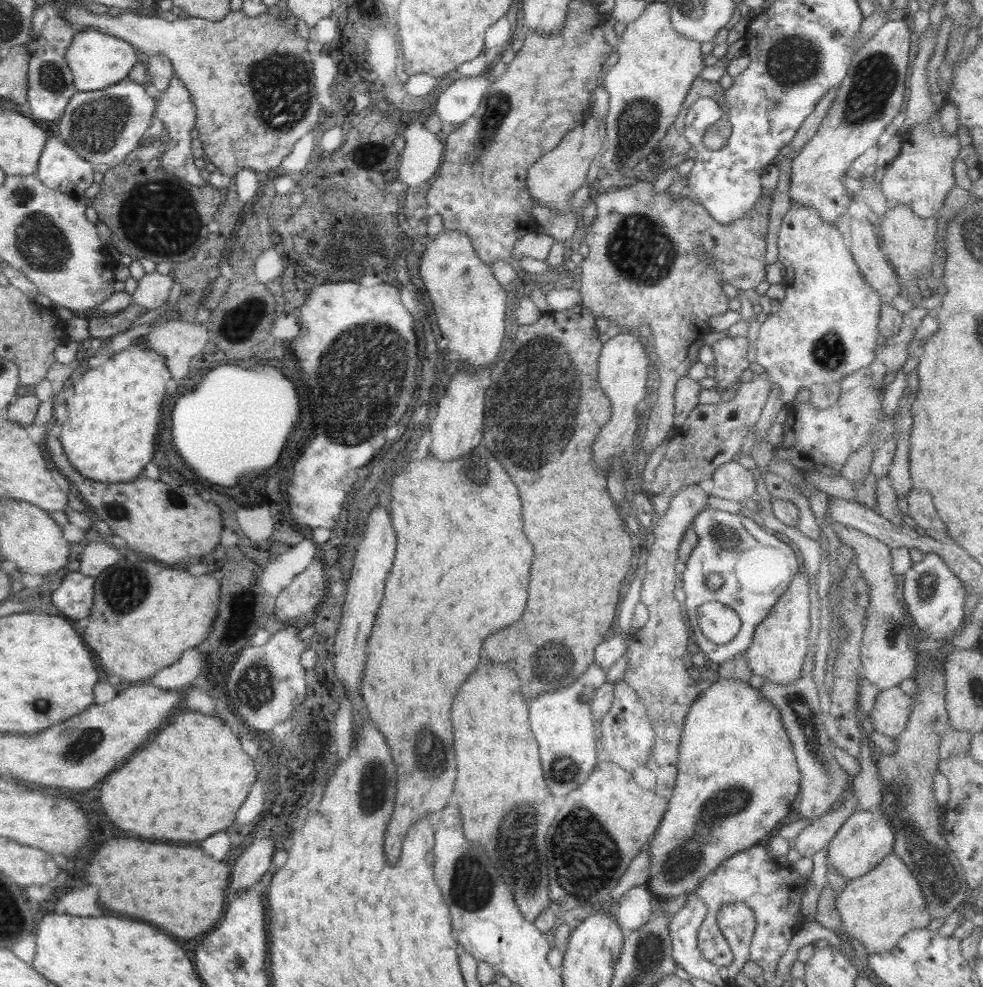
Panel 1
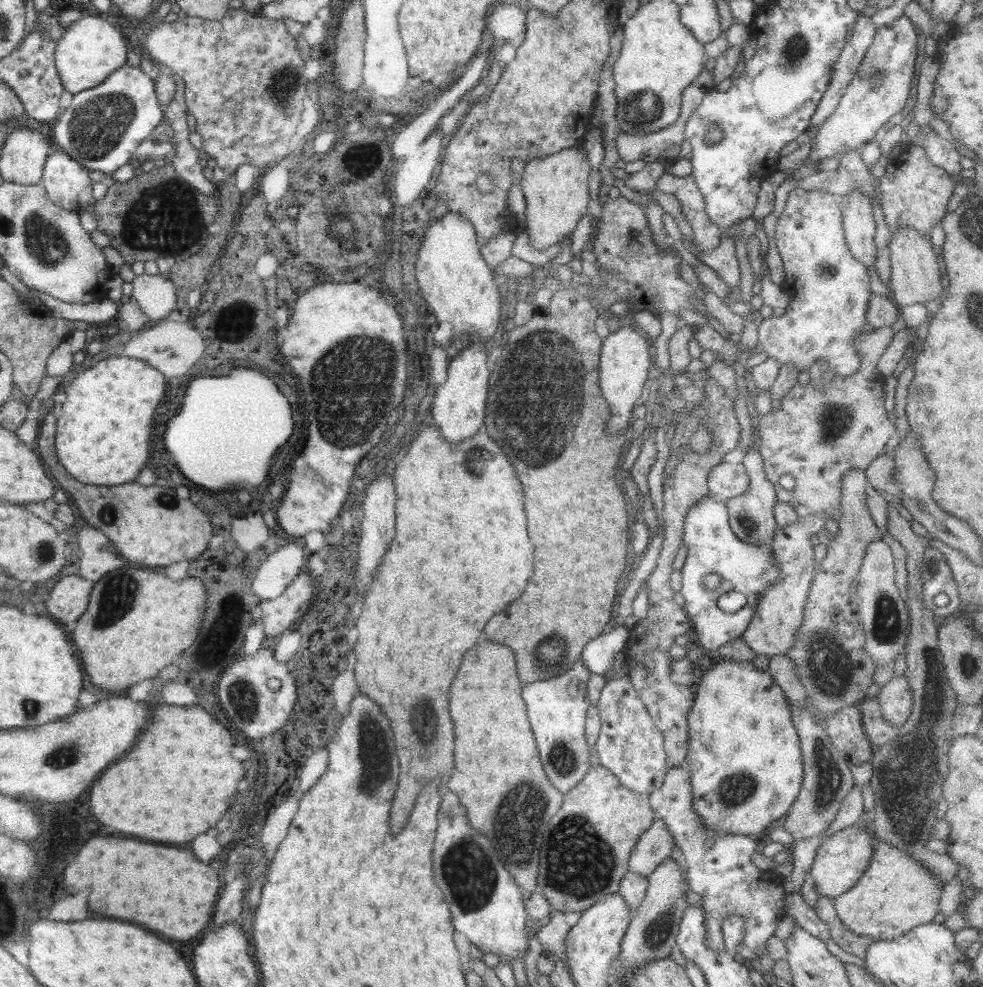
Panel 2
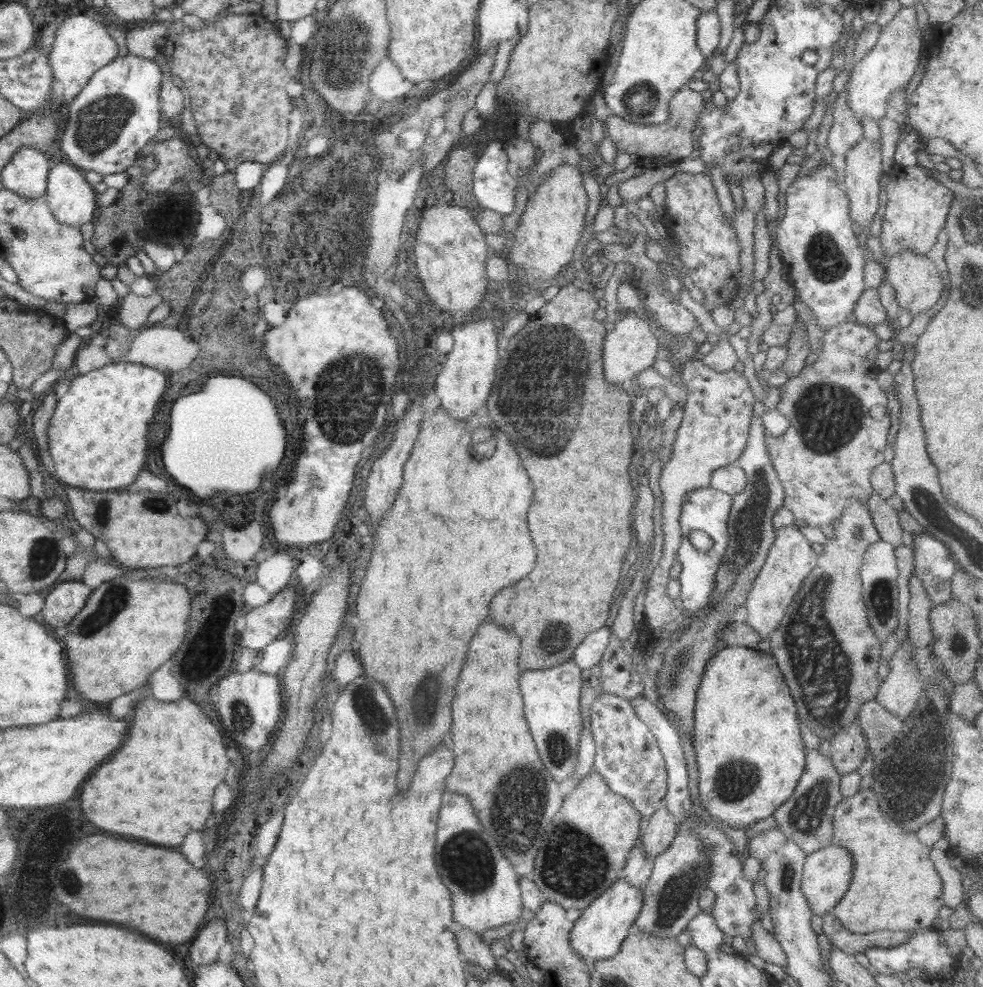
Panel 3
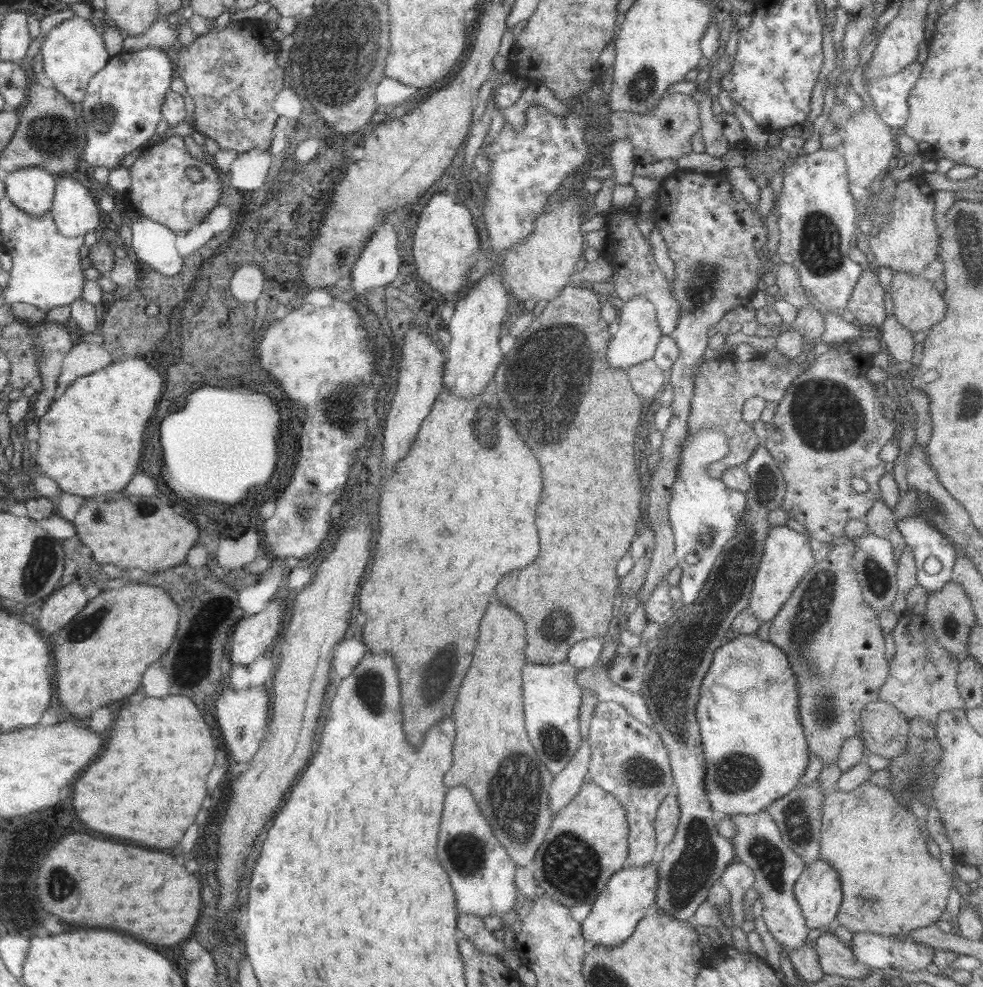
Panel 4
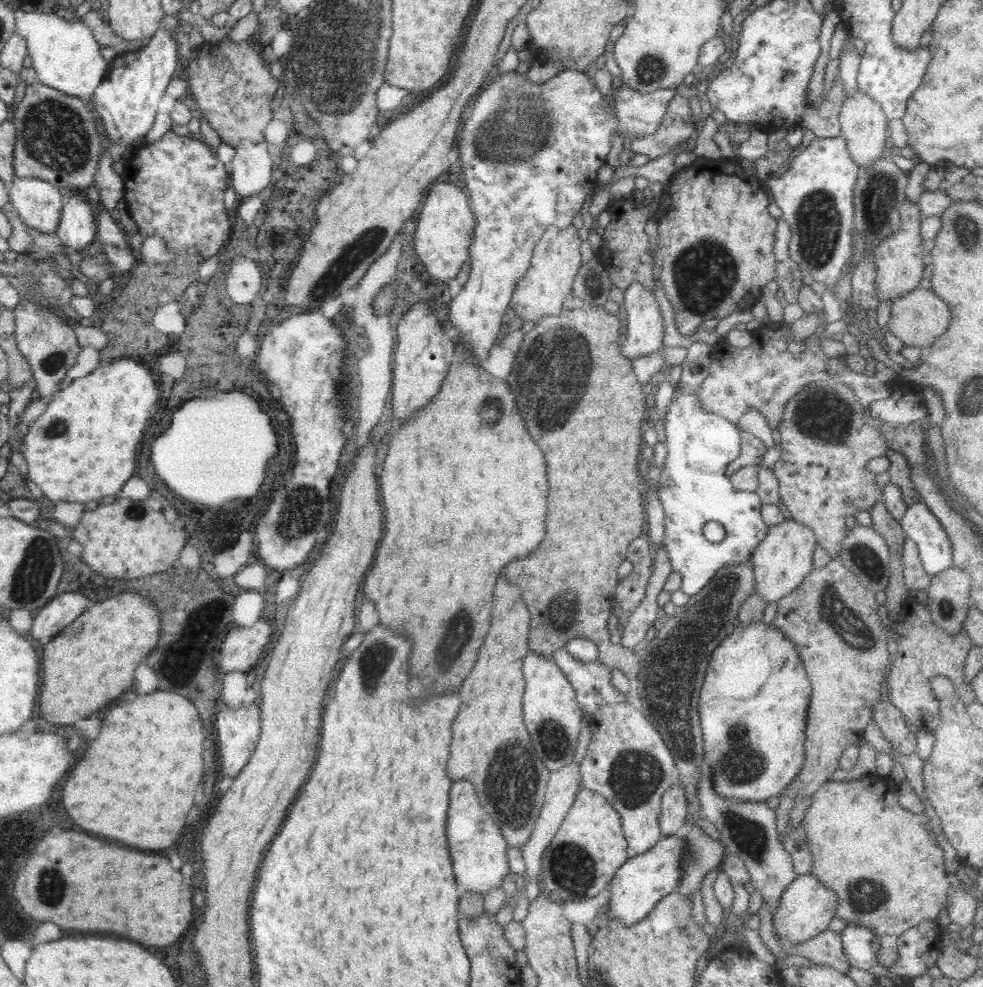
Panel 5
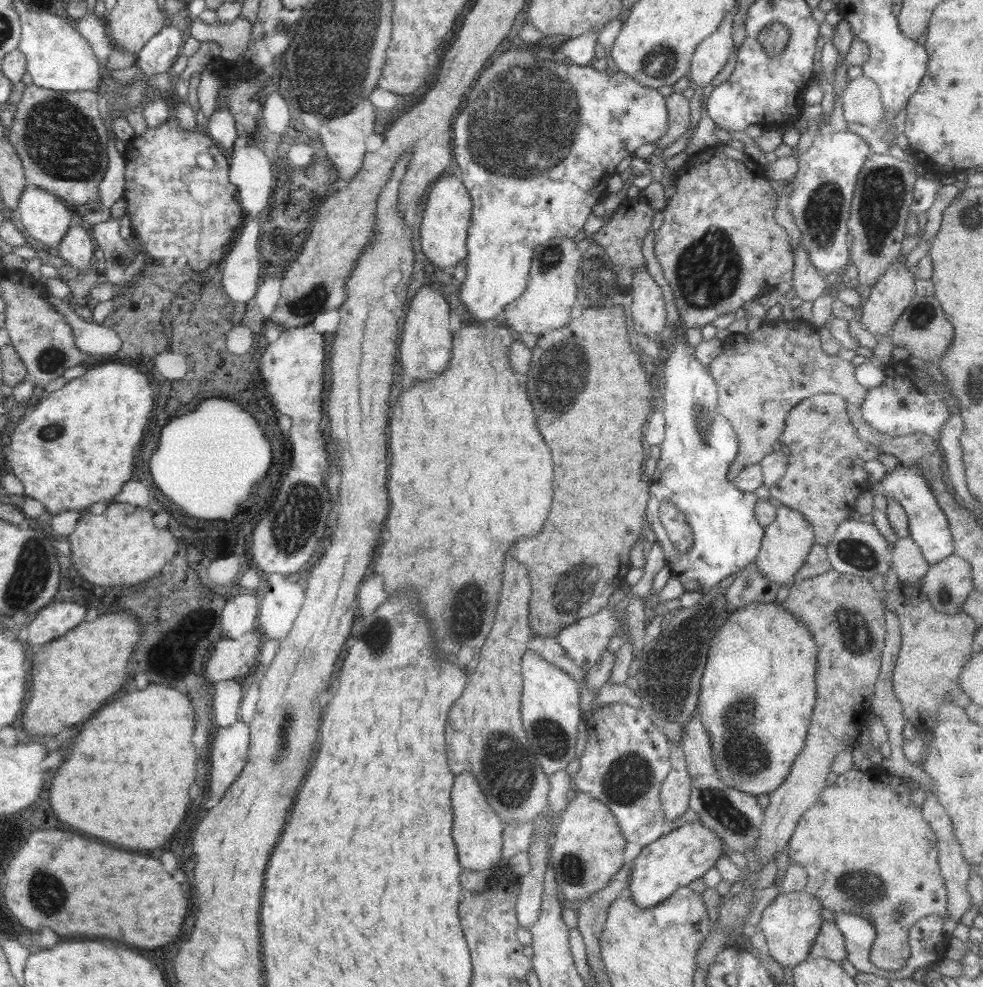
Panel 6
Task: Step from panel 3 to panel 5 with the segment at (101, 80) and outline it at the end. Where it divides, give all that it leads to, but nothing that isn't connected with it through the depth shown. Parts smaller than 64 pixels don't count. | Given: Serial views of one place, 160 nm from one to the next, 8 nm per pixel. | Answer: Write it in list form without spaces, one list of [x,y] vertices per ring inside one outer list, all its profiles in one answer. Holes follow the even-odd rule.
[[[161,28],[138,51],[118,54],[113,58],[109,72],[94,91],[91,104],[100,114],[112,144],[132,148],[133,142],[152,128],[158,104],[170,79],[176,76],[174,70],[179,48],[176,41],[170,38],[170,33]]]

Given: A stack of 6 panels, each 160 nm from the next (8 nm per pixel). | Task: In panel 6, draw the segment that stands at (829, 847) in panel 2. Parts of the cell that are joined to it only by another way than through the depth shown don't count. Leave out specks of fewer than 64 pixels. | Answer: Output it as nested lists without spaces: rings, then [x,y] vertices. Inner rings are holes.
[[[804,889],[781,892],[770,905],[764,908],[758,928],[766,938],[769,955],[778,962],[781,968],[792,969],[809,958],[813,943],[824,924],[822,909],[824,907],[817,896]]]

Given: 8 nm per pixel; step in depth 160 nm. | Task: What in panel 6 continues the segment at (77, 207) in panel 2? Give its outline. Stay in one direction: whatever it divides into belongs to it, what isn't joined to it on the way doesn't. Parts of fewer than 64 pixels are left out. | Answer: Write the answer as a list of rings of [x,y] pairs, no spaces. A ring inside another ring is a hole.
[[[71,223],[56,252],[66,260],[68,266],[77,270],[86,270],[95,267],[93,255],[95,247],[88,227],[84,224]]]

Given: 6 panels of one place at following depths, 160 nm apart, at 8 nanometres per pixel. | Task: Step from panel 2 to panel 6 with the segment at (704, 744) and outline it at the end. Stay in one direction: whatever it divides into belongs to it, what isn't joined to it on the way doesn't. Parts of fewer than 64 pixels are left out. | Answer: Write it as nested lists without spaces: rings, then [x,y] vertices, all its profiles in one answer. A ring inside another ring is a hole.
[[[776,602],[744,605],[742,608],[732,608],[725,623],[718,629],[712,639],[707,661],[701,678],[701,689],[699,692],[699,703],[697,714],[704,725],[704,730],[709,734],[713,763],[720,780],[727,786],[735,788],[757,797],[774,792],[784,782],[792,768],[800,751],[804,748],[808,727],[812,717],[817,695],[815,678],[817,677],[818,647],[808,627],[798,619],[795,619],[783,606]]]

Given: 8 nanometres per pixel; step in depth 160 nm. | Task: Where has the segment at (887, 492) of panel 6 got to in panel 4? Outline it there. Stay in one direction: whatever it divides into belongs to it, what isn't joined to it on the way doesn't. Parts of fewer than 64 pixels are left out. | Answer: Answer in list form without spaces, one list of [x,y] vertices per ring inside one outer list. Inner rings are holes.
[[[920,515],[896,519],[895,523],[905,538],[905,543],[912,549],[918,584],[930,593],[939,591],[952,579],[958,549],[950,539]],[[930,556],[935,556],[942,563],[938,574],[924,571],[923,564]]]

